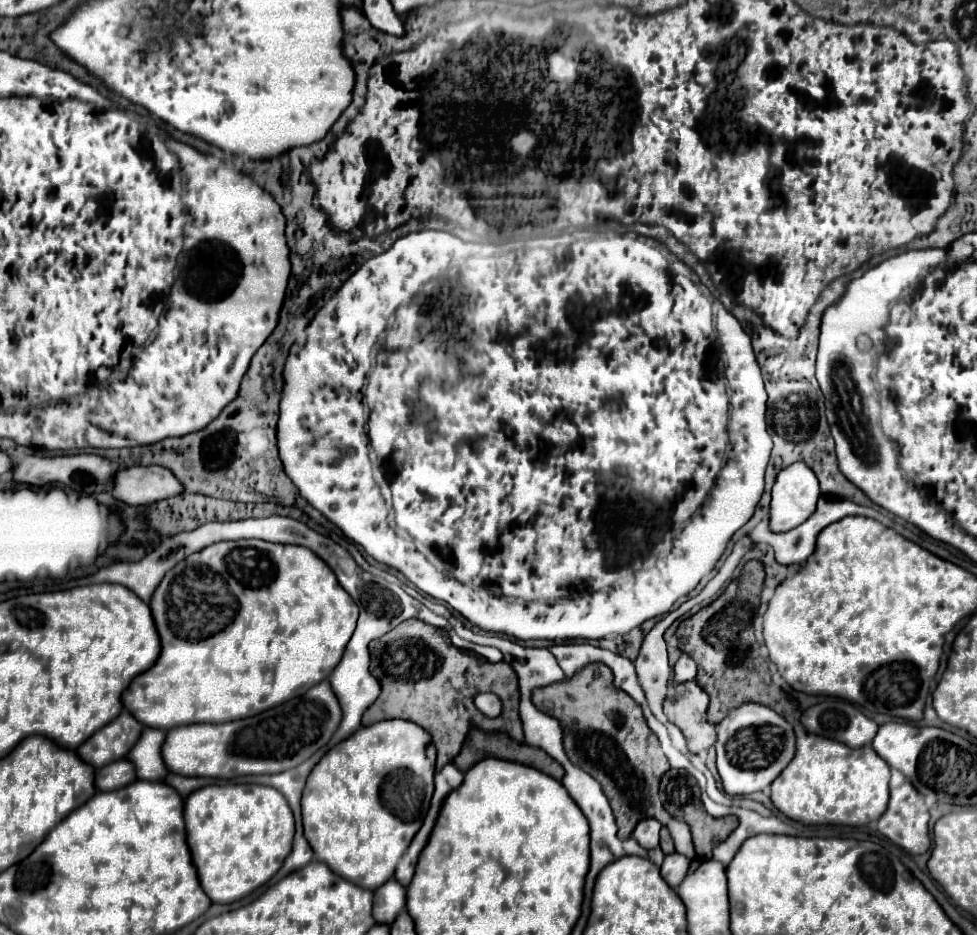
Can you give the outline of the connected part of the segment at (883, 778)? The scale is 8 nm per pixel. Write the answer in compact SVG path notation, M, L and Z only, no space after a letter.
M795 724L795 736L795 758L771 784L771 802L779 812L803 824L841 822L843 826L863 826L885 812L889 802L889 766L871 746L851 750L841 742L831 742L831 738L807 734L803 724Z

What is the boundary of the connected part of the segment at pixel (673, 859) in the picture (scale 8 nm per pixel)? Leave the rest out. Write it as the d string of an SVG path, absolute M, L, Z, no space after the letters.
M673 852L673 854L667 854L667 856L665 856L663 866L661 866L661 876L665 878L665 882L667 882L671 888L673 888L673 886L677 888L677 886L683 882L687 870L689 870L689 860L687 860L685 856Z

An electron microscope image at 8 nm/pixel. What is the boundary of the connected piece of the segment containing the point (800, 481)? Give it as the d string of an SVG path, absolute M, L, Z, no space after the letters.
M795 462L777 474L771 498L771 530L789 532L803 524L821 496L819 480L805 462Z

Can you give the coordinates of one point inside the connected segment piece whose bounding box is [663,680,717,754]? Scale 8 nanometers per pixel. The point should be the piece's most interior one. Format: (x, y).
(688, 709)

